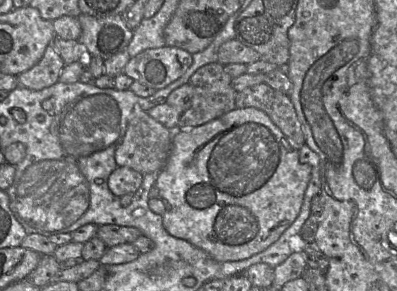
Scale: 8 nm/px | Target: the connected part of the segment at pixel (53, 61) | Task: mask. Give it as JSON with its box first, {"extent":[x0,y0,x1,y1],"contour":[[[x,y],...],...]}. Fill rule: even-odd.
{"extent":[18,45,65,90],"contour":[[[49,45],[40,61],[29,70],[19,74],[18,86],[30,90],[42,90],[59,81],[65,63],[52,45]]]}

